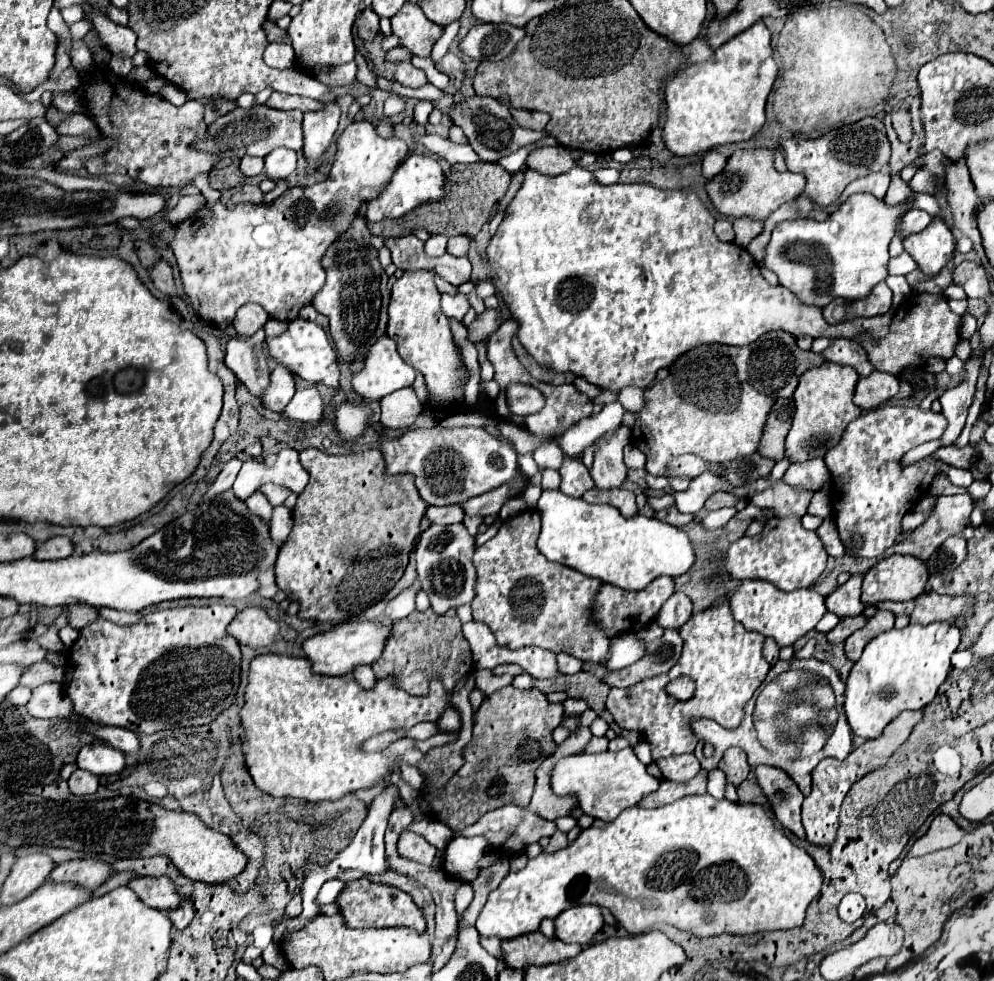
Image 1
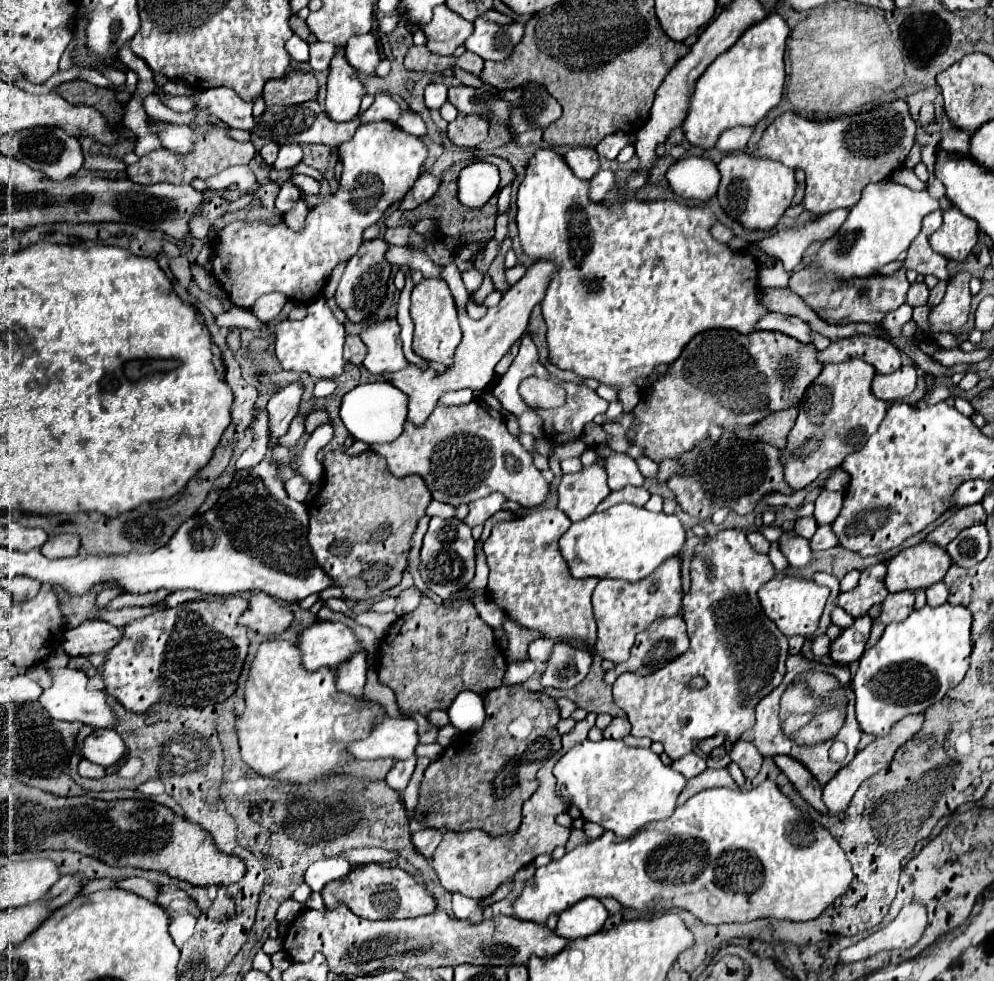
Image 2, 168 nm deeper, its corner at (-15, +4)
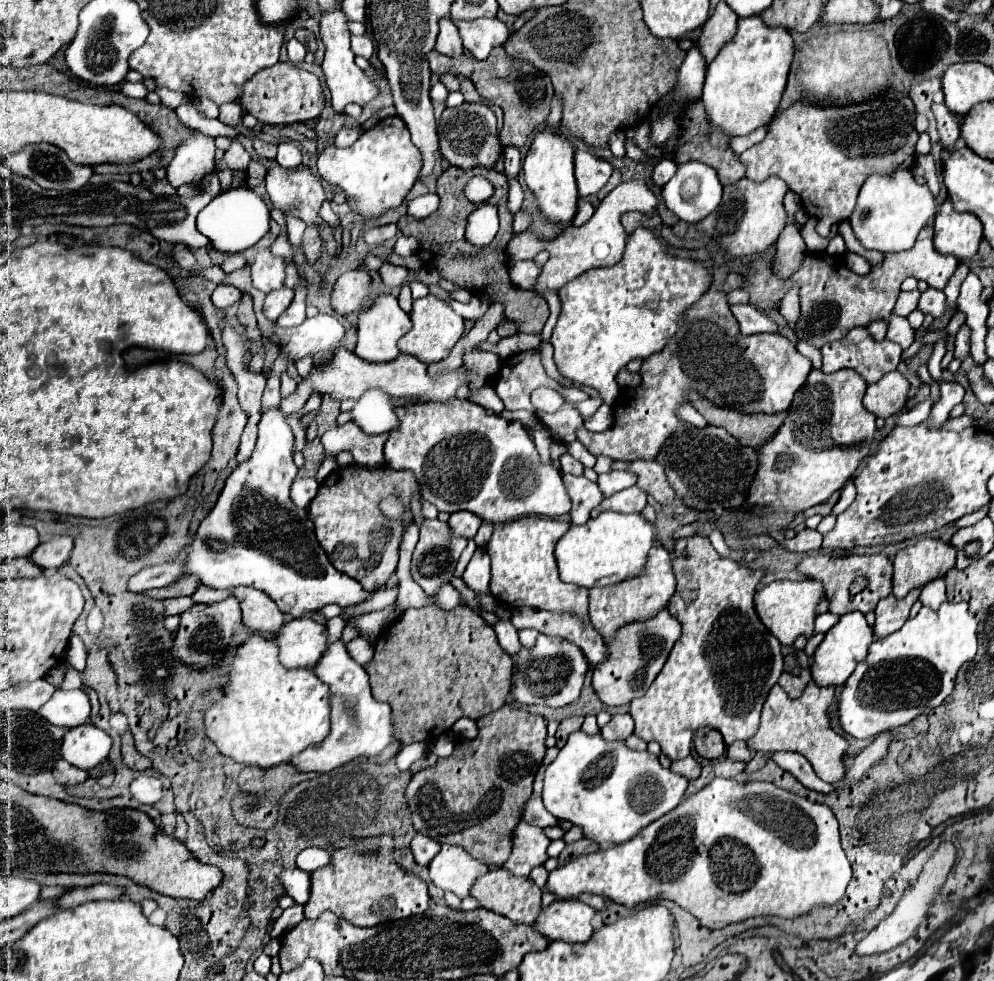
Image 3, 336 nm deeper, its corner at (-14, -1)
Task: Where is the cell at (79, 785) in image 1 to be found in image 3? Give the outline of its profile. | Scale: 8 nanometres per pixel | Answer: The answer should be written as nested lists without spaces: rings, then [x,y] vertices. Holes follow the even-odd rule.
[[[57,760],[55,768],[53,768],[53,776],[61,786],[77,786],[77,784],[83,784],[89,778],[85,770],[79,770],[65,760]]]

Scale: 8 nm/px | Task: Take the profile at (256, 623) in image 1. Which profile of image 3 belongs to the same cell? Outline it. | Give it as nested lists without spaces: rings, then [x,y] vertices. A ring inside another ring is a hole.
[[[239,586],[233,590],[233,596],[239,600],[243,624],[253,632],[275,634],[283,626],[283,614],[265,592]]]

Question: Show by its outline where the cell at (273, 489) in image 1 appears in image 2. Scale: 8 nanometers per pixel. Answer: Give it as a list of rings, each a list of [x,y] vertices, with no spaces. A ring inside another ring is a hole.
[[[294,475],[292,479],[288,479],[288,481],[284,483],[284,489],[286,489],[286,493],[288,493],[290,499],[304,501],[306,495],[308,495],[308,491],[310,491],[310,483],[308,483],[306,479],[302,479],[300,475]]]

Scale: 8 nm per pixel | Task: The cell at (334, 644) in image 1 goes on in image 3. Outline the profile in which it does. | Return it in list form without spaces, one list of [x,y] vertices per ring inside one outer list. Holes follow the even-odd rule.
[[[293,618],[275,634],[285,668],[313,668],[327,650],[327,628],[311,618]]]

